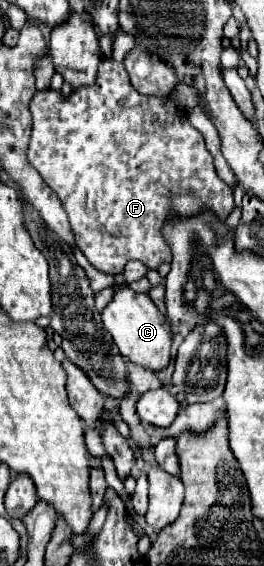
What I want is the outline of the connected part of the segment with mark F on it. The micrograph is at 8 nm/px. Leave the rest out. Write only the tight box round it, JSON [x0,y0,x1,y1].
[27,58,235,272]

